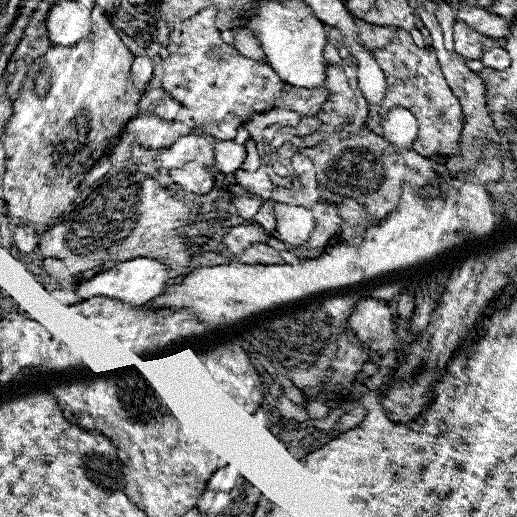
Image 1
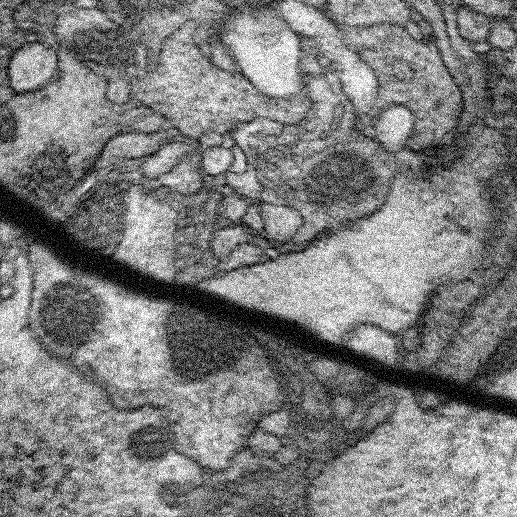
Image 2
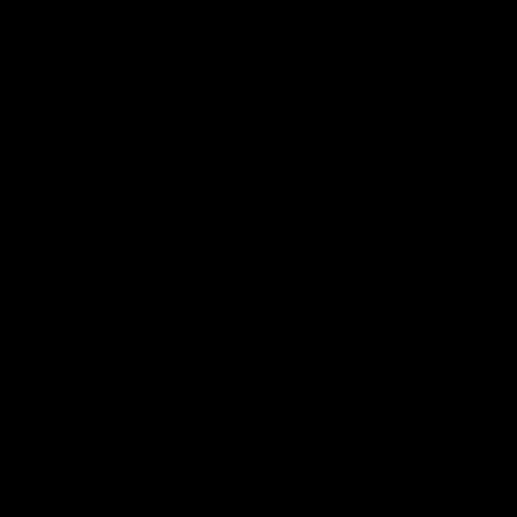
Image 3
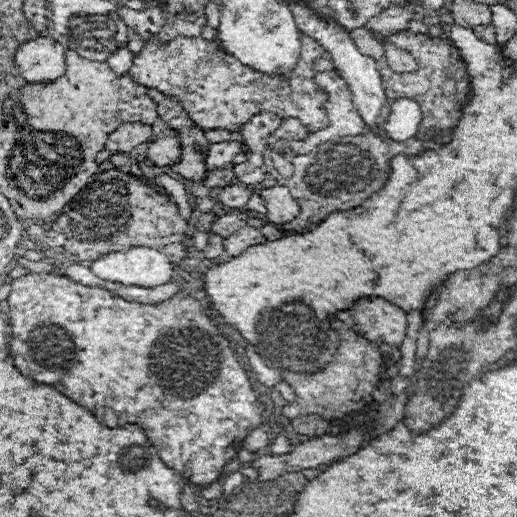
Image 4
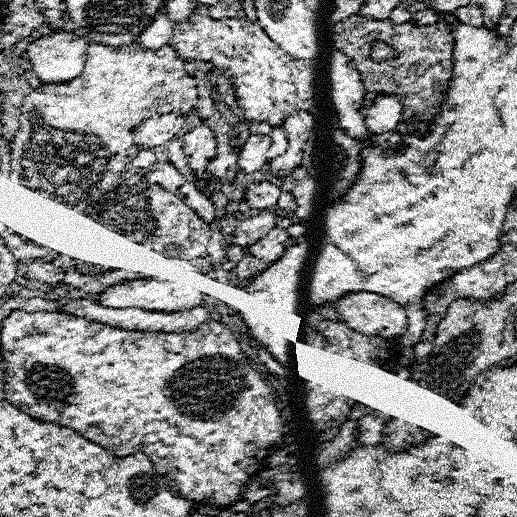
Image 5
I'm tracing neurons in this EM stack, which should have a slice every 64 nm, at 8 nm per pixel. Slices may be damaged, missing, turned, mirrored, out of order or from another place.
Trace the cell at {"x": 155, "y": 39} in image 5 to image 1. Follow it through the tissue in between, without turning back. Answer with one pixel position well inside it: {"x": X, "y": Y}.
{"x": 141, "y": 70}

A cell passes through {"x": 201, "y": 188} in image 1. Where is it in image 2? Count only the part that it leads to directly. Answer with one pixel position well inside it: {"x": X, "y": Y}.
{"x": 184, "y": 177}

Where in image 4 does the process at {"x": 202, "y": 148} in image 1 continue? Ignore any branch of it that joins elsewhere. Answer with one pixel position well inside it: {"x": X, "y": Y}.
{"x": 167, "y": 151}

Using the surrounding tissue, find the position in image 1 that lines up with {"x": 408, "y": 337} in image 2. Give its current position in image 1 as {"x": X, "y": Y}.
{"x": 402, "y": 303}

